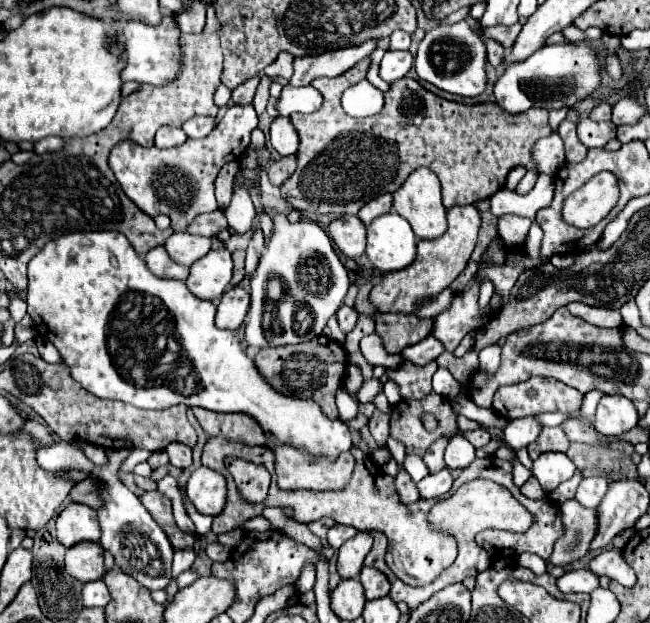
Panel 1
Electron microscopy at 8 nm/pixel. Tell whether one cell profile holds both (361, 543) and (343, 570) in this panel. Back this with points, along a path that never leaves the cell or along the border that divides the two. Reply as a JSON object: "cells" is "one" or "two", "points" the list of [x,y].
{"cells":"one","points":[[358,557]]}

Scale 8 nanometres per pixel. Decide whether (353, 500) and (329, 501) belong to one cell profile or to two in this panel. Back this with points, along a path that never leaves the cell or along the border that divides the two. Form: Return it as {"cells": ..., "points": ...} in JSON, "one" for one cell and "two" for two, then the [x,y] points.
{"cells":"one","points":[[341,497]]}

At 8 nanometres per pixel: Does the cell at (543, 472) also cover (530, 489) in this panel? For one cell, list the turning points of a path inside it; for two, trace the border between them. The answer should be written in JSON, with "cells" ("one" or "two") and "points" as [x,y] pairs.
{"cells":"two","points":[[533,475],[534,478],[536,478],[536,480],[538,480],[538,482],[540,483],[542,490],[547,495]]}

